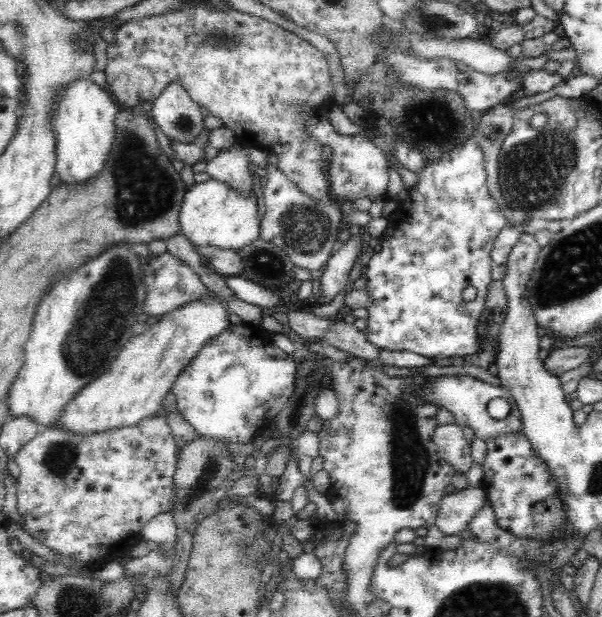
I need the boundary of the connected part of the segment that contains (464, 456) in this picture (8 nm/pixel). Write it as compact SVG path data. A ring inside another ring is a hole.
M458 424L437 426L432 440L440 456L445 458L454 471L466 472L473 465L471 446L467 444L462 427Z

